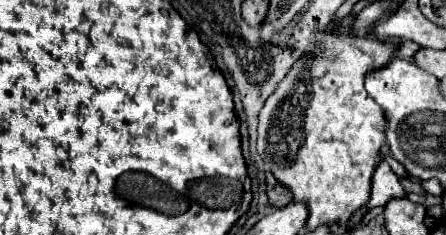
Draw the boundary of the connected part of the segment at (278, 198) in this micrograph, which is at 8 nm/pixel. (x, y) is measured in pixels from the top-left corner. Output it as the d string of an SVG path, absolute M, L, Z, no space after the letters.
M272 173L266 175L266 189L268 189L268 197L270 197L270 203L274 207L282 207L282 205L288 205L292 201L292 191L288 187L284 187Z

